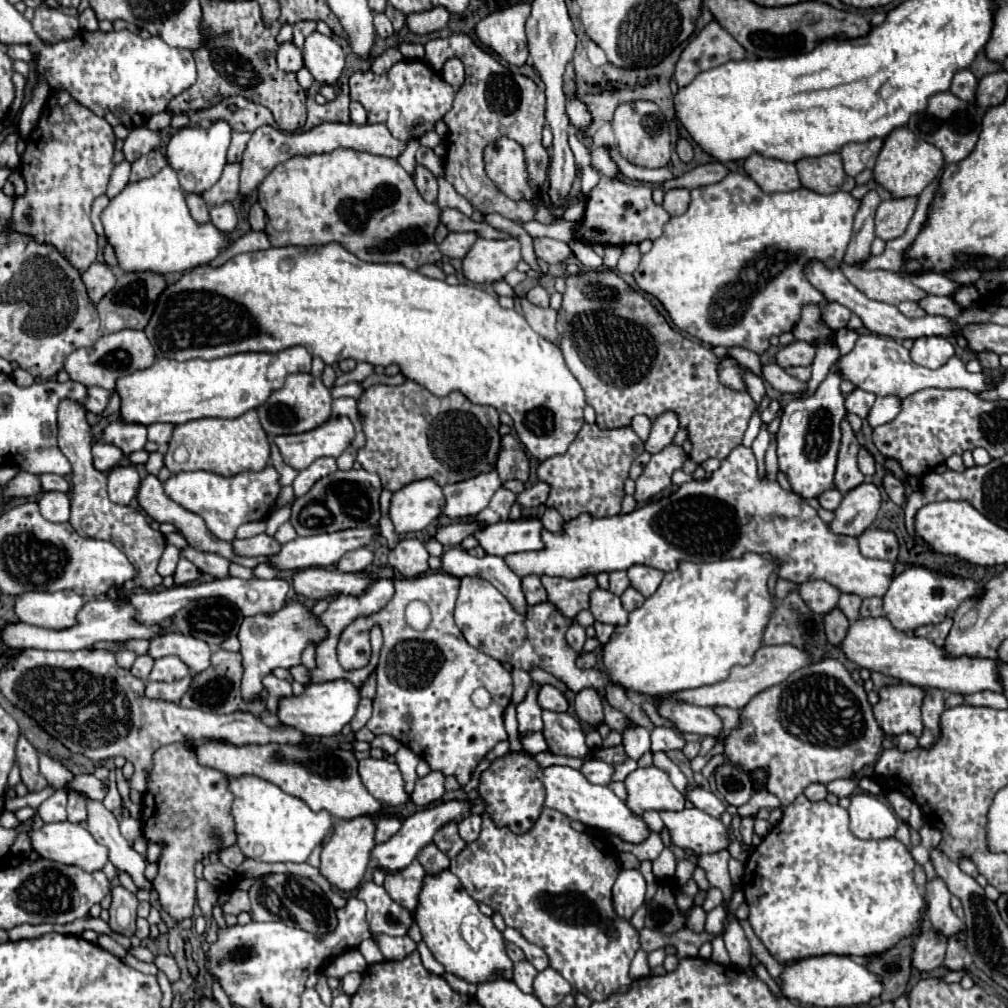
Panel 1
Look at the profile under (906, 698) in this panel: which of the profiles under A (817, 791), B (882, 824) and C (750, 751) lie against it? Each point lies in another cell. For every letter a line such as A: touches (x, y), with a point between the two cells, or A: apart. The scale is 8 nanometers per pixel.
A: apart
B: apart
C: touches (877, 721)

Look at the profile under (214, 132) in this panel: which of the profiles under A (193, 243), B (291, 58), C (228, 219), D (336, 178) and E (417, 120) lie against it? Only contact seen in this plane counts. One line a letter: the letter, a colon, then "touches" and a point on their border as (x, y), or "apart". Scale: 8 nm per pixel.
A: touches (177, 178)
B: apart
C: apart
D: apart
E: apart

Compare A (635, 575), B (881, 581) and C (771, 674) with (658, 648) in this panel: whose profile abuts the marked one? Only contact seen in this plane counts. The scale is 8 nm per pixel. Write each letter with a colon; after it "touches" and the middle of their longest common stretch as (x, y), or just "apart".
A: touches (657, 587)
B: touches (714, 560)
C: touches (718, 680)

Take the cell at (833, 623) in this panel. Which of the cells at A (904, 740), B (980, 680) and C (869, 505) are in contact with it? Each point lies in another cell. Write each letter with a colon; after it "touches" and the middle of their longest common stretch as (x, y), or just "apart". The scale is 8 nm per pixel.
A: apart
B: touches (845, 634)
C: apart

